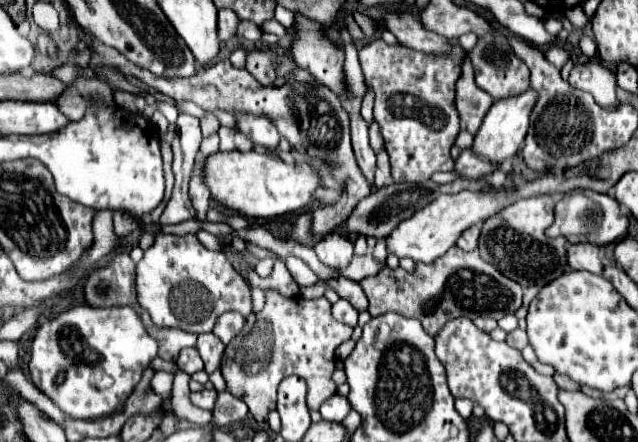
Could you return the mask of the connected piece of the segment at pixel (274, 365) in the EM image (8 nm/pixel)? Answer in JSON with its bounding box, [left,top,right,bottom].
[221,292,353,426]

